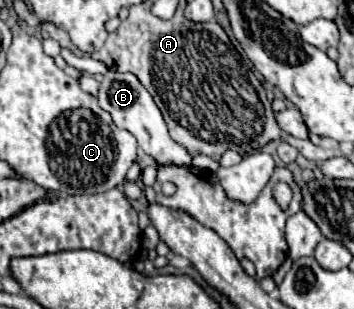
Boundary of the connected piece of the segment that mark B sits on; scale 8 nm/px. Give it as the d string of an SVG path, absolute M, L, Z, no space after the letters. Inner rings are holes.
M109 69L103 75L97 99L99 99L99 107L105 109L113 117L113 123L117 127L127 129L129 133L133 133L139 147L147 155L151 155L157 163L163 163L163 165L191 165L191 155L179 143L175 143L171 139L159 107L155 105L149 91L139 83L139 79L133 73L119 73L119 71Z

